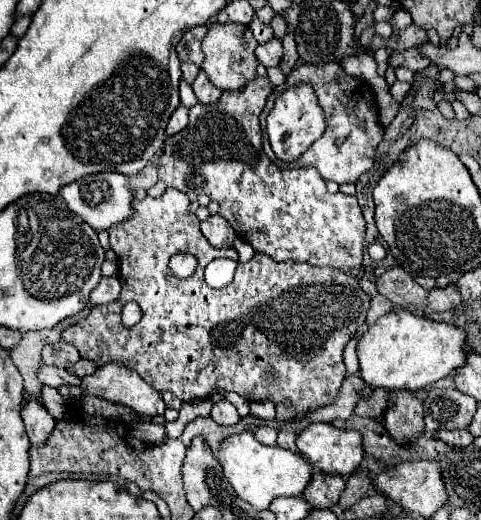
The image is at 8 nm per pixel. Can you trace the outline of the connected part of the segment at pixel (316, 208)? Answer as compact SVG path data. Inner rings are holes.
M269 78L249 80L237 92L223 92L213 104L195 104L189 108L189 124L185 132L165 140L163 154L159 158L159 180L167 186L177 188L183 194L199 196L207 194L219 204L219 214L233 226L235 234L251 244L255 252L265 252L275 260L295 260L307 262L311 266L331 266L337 270L351 270L361 264L361 254L365 246L365 220L355 196L343 192L329 194L323 178L315 168L279 168L261 150L261 126L259 114L273 86Z

